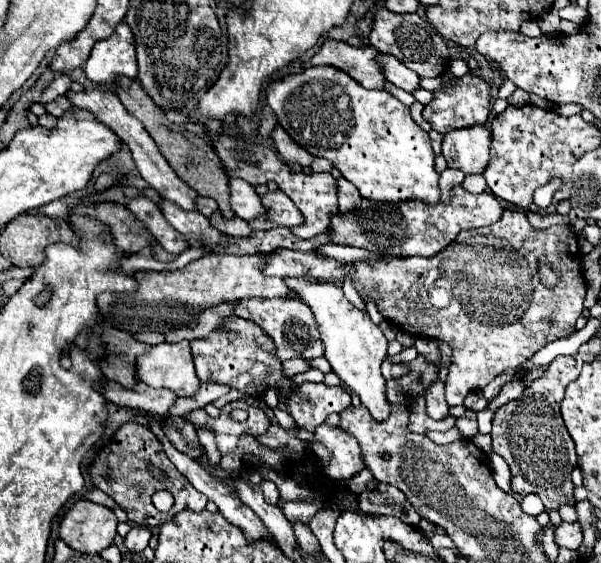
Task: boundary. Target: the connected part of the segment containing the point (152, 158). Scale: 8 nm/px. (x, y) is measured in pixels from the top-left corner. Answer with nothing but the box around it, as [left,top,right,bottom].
[66,89,196,211]

